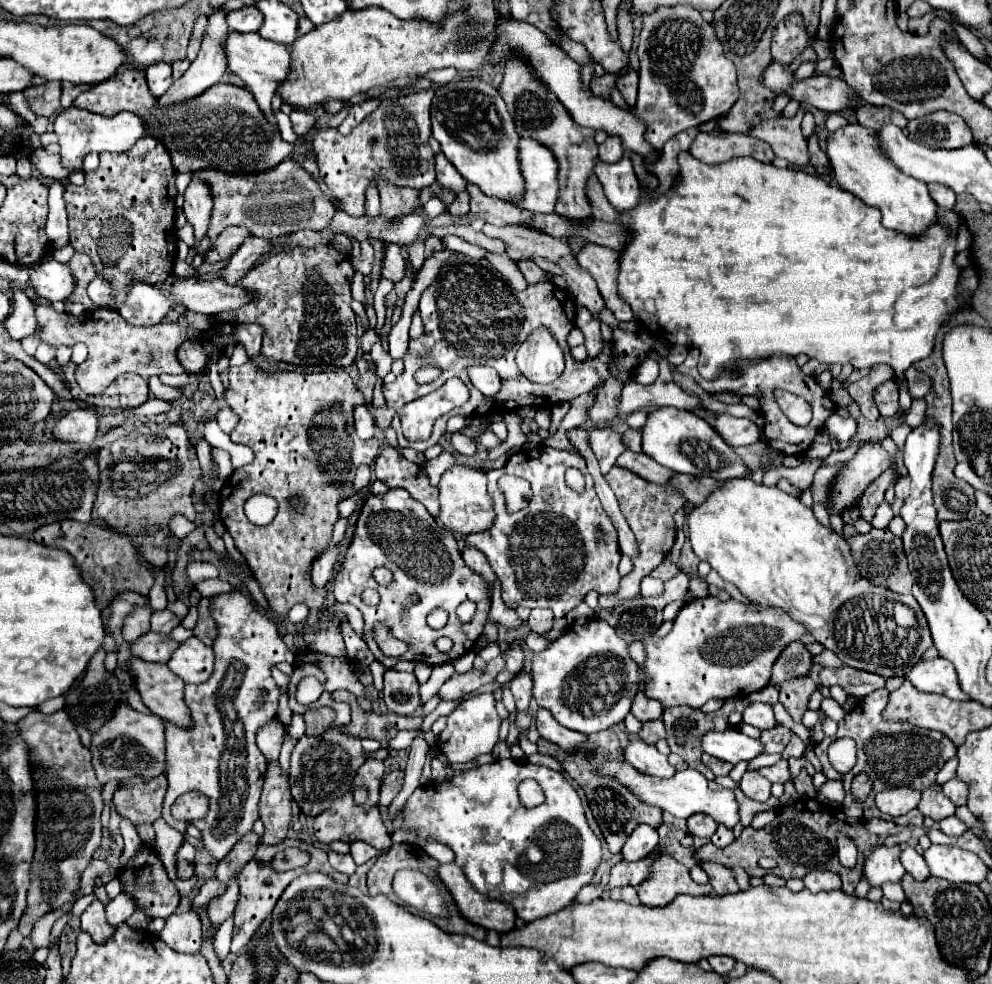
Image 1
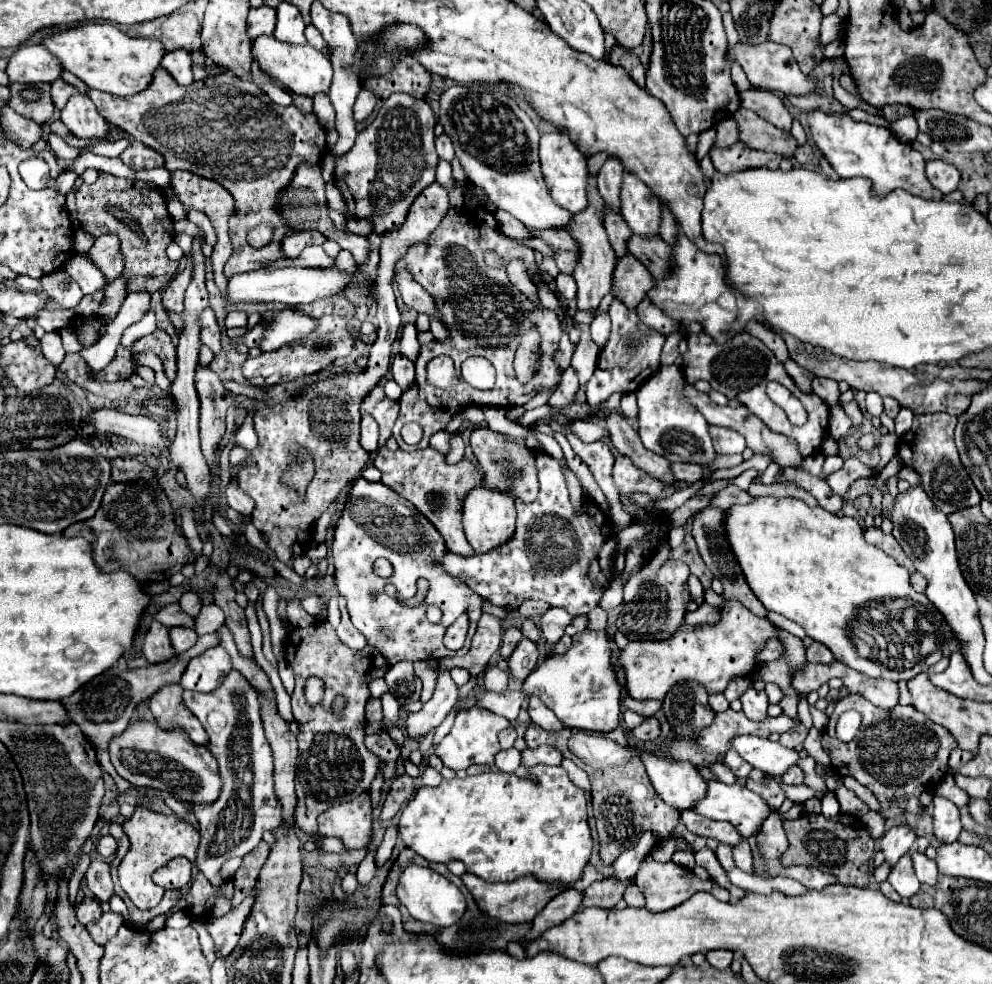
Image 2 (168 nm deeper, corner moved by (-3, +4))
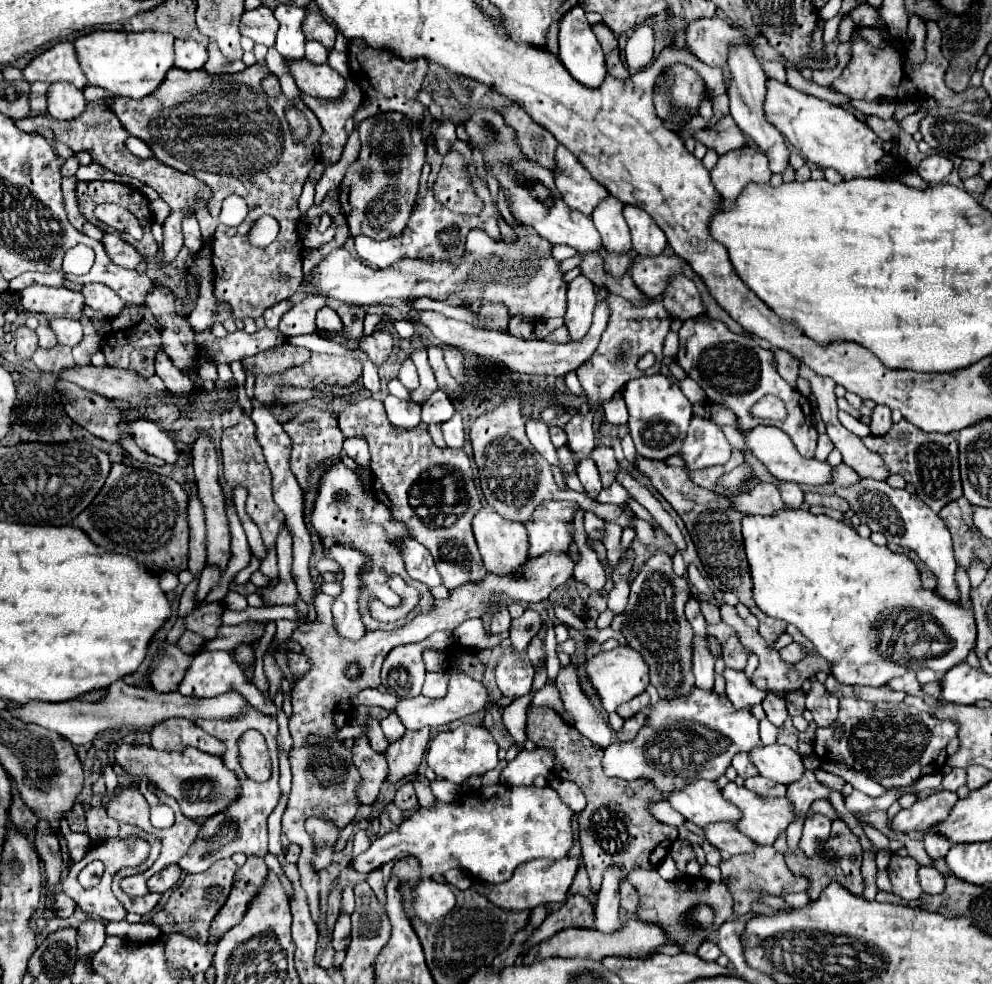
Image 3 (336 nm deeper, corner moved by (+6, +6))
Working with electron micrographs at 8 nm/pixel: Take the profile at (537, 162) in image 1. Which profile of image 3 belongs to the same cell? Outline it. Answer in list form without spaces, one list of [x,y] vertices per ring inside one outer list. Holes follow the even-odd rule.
[[[560,144],[556,148],[554,162],[556,168],[552,170],[552,174],[556,180],[556,188],[562,194],[562,200],[570,208],[590,216],[596,204],[608,196],[608,190],[592,178],[592,174],[566,146]]]

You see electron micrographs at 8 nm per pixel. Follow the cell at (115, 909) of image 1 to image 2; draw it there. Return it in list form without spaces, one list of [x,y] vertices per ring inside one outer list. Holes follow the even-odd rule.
[[[105,912],[99,920],[87,924],[87,930],[89,930],[91,938],[93,938],[97,944],[103,946],[105,942],[109,942],[109,940],[117,934],[117,930],[119,930],[121,926],[123,926],[123,918],[121,918],[121,916],[117,916],[115,912]]]

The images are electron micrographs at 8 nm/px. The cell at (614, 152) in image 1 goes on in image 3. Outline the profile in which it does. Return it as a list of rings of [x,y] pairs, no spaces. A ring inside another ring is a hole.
[[[606,196],[592,212],[592,220],[608,252],[618,252],[618,254],[628,252],[630,256],[636,254],[630,244],[628,224],[622,216],[622,202],[616,196]]]

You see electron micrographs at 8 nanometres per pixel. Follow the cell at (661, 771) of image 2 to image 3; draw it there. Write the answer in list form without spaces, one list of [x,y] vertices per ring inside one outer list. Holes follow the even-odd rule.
[[[694,780],[690,786],[670,794],[668,802],[674,810],[686,816],[688,822],[700,828],[710,822],[728,822],[740,818],[738,808],[722,798],[720,788],[712,780]]]

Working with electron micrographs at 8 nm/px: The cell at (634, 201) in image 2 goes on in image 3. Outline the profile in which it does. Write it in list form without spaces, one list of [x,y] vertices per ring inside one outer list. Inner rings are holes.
[[[624,206],[624,218],[630,228],[634,250],[638,254],[644,254],[644,256],[662,254],[666,246],[666,236],[646,210],[638,206]]]

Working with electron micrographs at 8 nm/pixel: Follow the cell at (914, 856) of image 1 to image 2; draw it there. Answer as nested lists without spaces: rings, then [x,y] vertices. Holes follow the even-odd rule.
[[[913,852],[911,858],[913,858],[913,866],[915,866],[919,882],[935,886],[937,884],[937,874],[939,874],[935,860],[929,860],[925,854],[919,854],[919,852]]]

